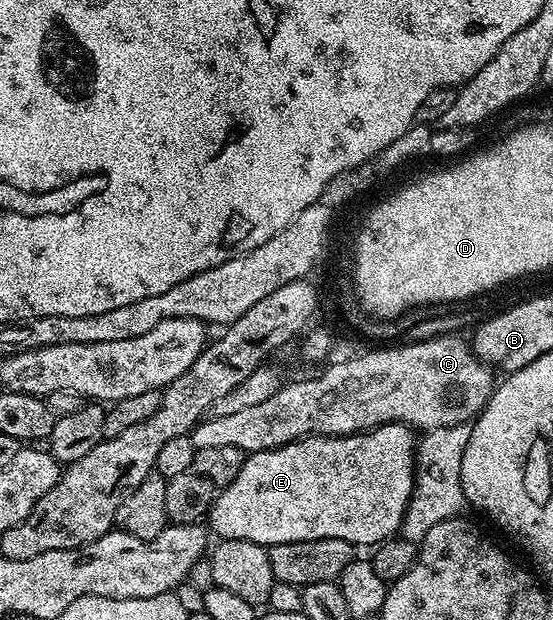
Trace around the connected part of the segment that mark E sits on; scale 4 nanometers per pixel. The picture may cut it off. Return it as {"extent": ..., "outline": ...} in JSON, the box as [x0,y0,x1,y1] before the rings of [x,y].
{"extent":[207,422,415,548],"outline":[[[402,422],[383,424],[363,434],[345,434],[341,438],[315,434],[274,450],[252,451],[243,468],[239,468],[239,476],[214,497],[207,526],[218,534],[218,539],[251,540],[266,548],[324,538],[347,540],[355,548],[373,548],[400,531],[413,494],[414,473],[415,434]]]}

